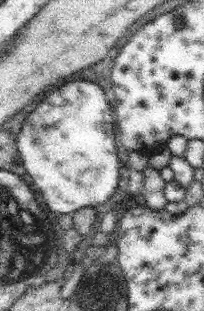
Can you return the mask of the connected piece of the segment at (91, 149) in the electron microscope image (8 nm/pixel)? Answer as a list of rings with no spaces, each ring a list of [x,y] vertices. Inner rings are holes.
[[[89,80],[69,82],[63,88],[51,92],[23,122],[21,134],[17,136],[21,160],[33,180],[33,186],[41,192],[43,200],[53,212],[71,214],[81,208],[105,204],[117,190],[119,168],[122,164],[115,147],[117,131],[111,117],[112,104],[111,98],[105,98],[101,86]]]

